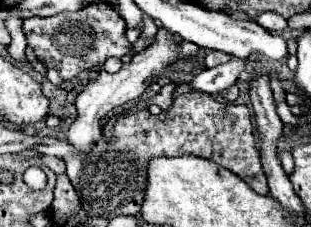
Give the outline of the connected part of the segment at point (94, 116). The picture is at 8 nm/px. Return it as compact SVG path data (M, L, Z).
M161 28L156 33L156 42L146 48L144 52L132 56L132 60L128 64L124 64L120 68L120 72L116 74L108 74L108 72L100 72L100 78L92 84L88 84L76 98L76 110L78 110L78 118L74 120L74 124L70 126L66 138L68 142L76 148L76 150L82 150L82 152L88 152L96 142L98 138L102 136L102 122L106 118L106 114L110 116L114 112L114 108L122 108L126 106L128 102L134 102L138 100L144 90L148 88L148 84L152 84L154 76L162 74L164 70L170 68L170 64L174 64L174 60L180 60L180 58L192 58L192 56L198 56L198 46L196 44L190 44L190 42L182 42L182 44L176 44L172 40L172 33L165 28Z

